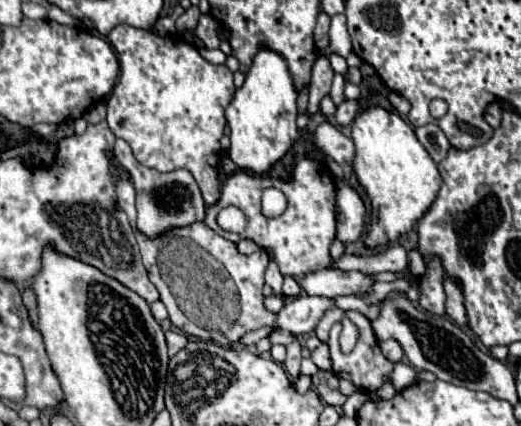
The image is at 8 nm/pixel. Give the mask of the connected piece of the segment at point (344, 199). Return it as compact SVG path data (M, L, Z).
M336 179L336 207L338 207L338 227L336 227L336 239L344 245L354 243L364 229L364 203L360 195L350 189L344 181Z

